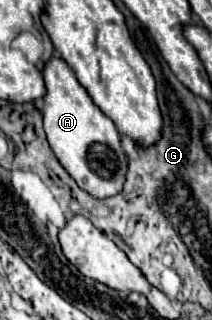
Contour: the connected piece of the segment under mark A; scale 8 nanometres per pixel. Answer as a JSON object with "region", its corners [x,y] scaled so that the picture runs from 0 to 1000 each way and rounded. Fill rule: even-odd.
{"region":[[[250,175],[231,194],[212,194],[203,250],[222,281],[193,344],[203,400],[269,500],[325,538],[325,550],[429,613],[505,619],[561,606],[590,569],[599,494],[533,375],[458,338],[458,325],[373,263],[354,225],[297,194],[297,181]]]}

